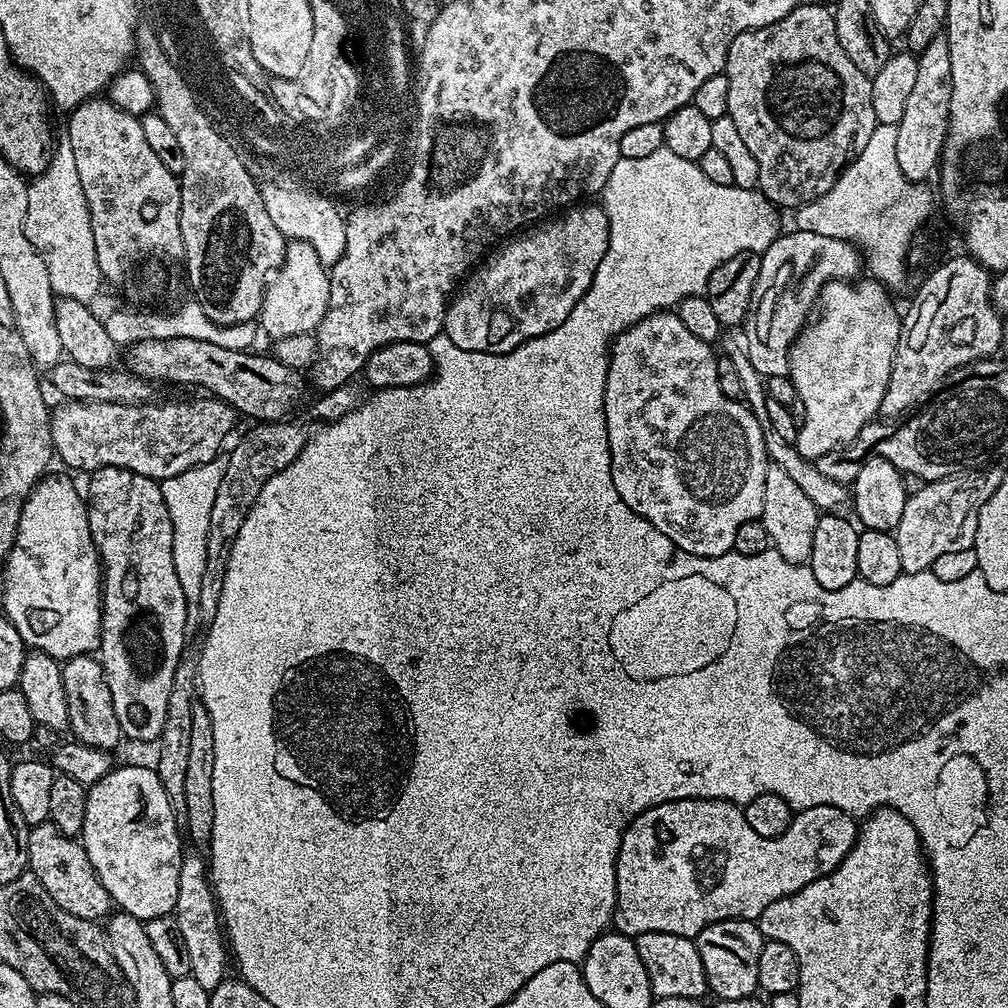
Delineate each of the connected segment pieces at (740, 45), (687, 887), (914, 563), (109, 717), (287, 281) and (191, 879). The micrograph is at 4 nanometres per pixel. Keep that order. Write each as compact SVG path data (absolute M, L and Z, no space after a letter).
M804 4L792 9L786 18L765 28L740 32L728 47L728 110L746 150L754 154L760 167L759 191L781 209L799 209L825 196L842 169L870 142L878 121L872 105L872 81L842 50L836 37L833 9L820 4Z
M671 800L665 804L654 806L632 819L620 843L618 858L616 859L616 911L612 913L612 924L615 931L633 938L641 936L644 932L665 932L666 934L695 938L702 929L711 924L717 924L719 920L759 921L762 910L766 910L766 906L770 902L774 902L783 896L789 896L792 892L797 892L809 881L816 880L821 874L835 868L840 863L845 851L851 848L858 831L857 821L852 820L855 819L849 813L840 808L835 808L835 806L810 806L799 809L793 815L790 826L782 835L763 836L762 834L754 834L750 822L746 822L743 807L732 804L728 800Z
M929 480L909 495L906 510L902 512L902 522L894 533L904 572L929 571L935 559L942 554L964 551L967 549L966 542L975 545L976 536L956 534L962 510L964 508L960 508L960 494L952 488L952 484L944 484L940 480Z
M92 654L65 660L62 664L62 682L66 690L68 728L76 735L73 737L86 746L115 749L115 744L122 740L122 733L103 663Z
M309 251L307 255L296 260L292 256L287 257L265 285L258 324L261 331L265 331L273 341L300 333L313 333L329 308L329 273L325 265L320 263L316 252Z
M185 853L181 857L178 876L178 899L173 912L178 930L185 939L189 951L189 975L197 979L208 991L212 991L226 978L226 958L228 946L222 929L218 901L211 885L207 861L198 854Z

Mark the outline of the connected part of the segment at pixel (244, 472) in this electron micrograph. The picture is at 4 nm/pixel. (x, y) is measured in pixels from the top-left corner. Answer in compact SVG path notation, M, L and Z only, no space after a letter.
M295 420L260 422L251 425L252 428L243 436L242 442L238 443L227 457L229 464L226 470L226 476L222 480L222 486L218 490L214 508L210 518L210 533L207 546L207 564L206 572L203 577L203 584L200 588L199 605L201 613L207 623L211 625L217 614L218 602L221 600L222 586L225 582L225 570L227 568L227 549L231 540L237 536L238 530L241 529L242 522L245 521L246 514L249 513L254 501L257 500L258 494L261 493L262 486L274 476L276 472L281 472L298 458L312 437L312 429L304 422L294 422Z

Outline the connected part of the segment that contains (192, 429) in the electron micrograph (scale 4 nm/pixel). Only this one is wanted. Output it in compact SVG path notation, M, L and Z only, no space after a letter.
M207 398L208 400L164 400L161 404L157 402L121 402L118 400L70 400L61 403L61 408L51 413L50 423L52 425L52 447L55 455L60 456L72 468L85 468L88 474L96 471L97 468L114 466L115 468L128 468L132 472L137 472L143 476L149 476L157 482L164 481L172 476L180 475L189 468L196 468L201 464L208 463L212 459L221 455L220 447L224 444L224 439L232 432L232 427L238 421L238 413L235 408L225 400Z

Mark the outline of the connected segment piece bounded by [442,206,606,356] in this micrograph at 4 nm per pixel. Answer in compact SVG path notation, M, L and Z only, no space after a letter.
M600 206L584 208L580 212L580 220L579 214L572 211L576 210L565 211L564 220L550 225L545 236L528 236L525 240L506 245L500 260L489 266L485 276L472 274L463 281L462 287L447 305L442 329L443 335L448 336L458 350L489 352L499 356L503 352L513 352L527 340L545 336L554 330L568 317L570 310L574 310L574 306L586 294L596 267L600 265L602 249L606 244L606 213Z

